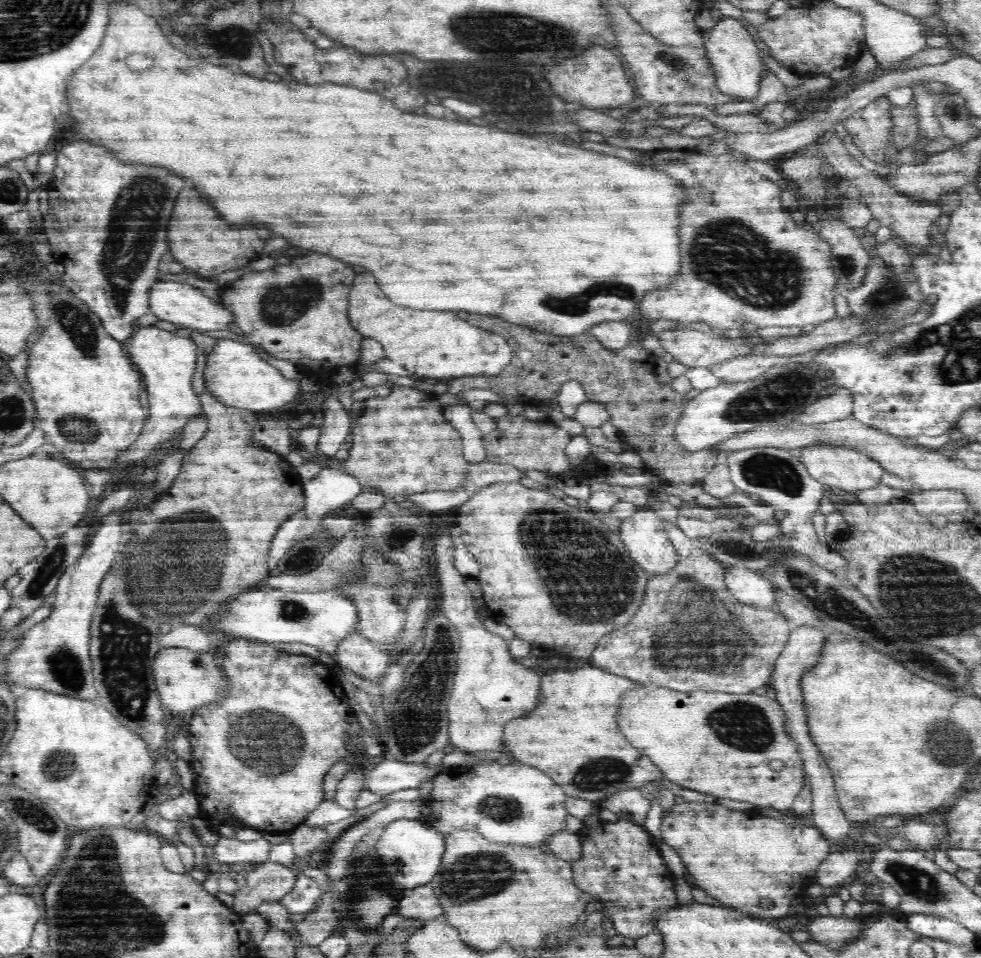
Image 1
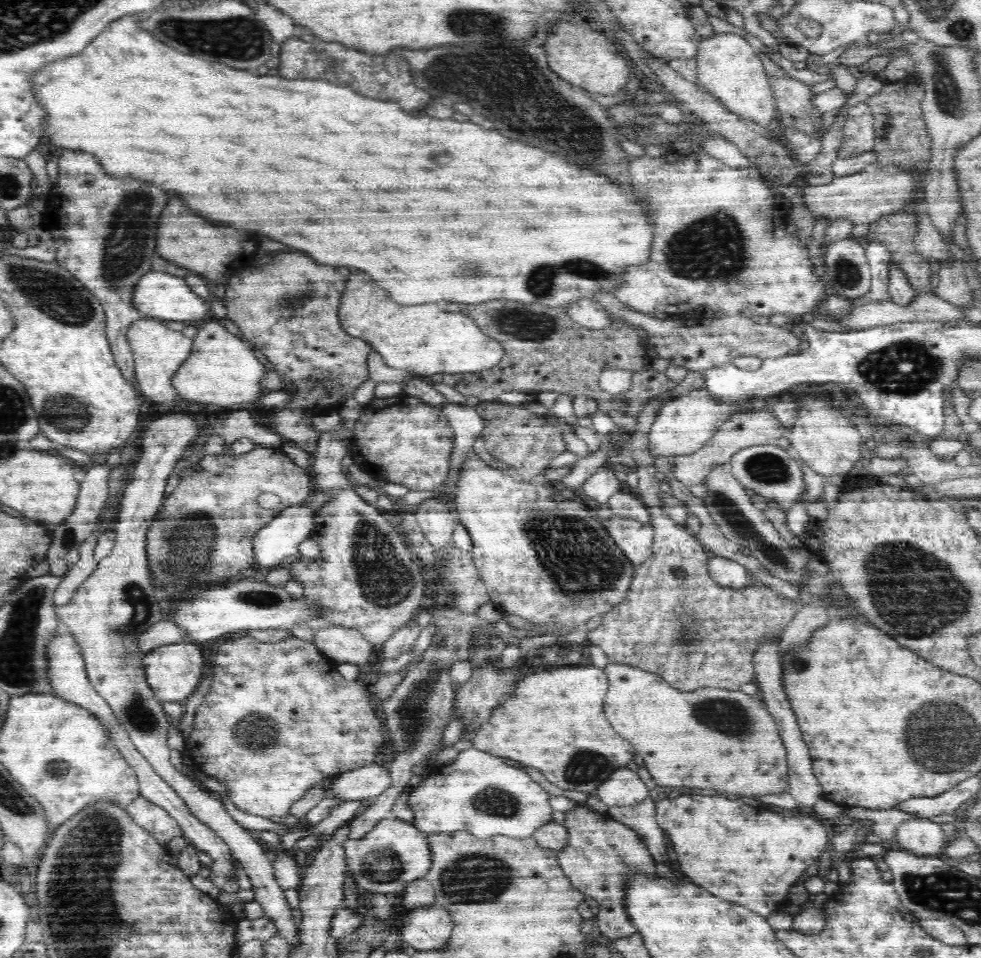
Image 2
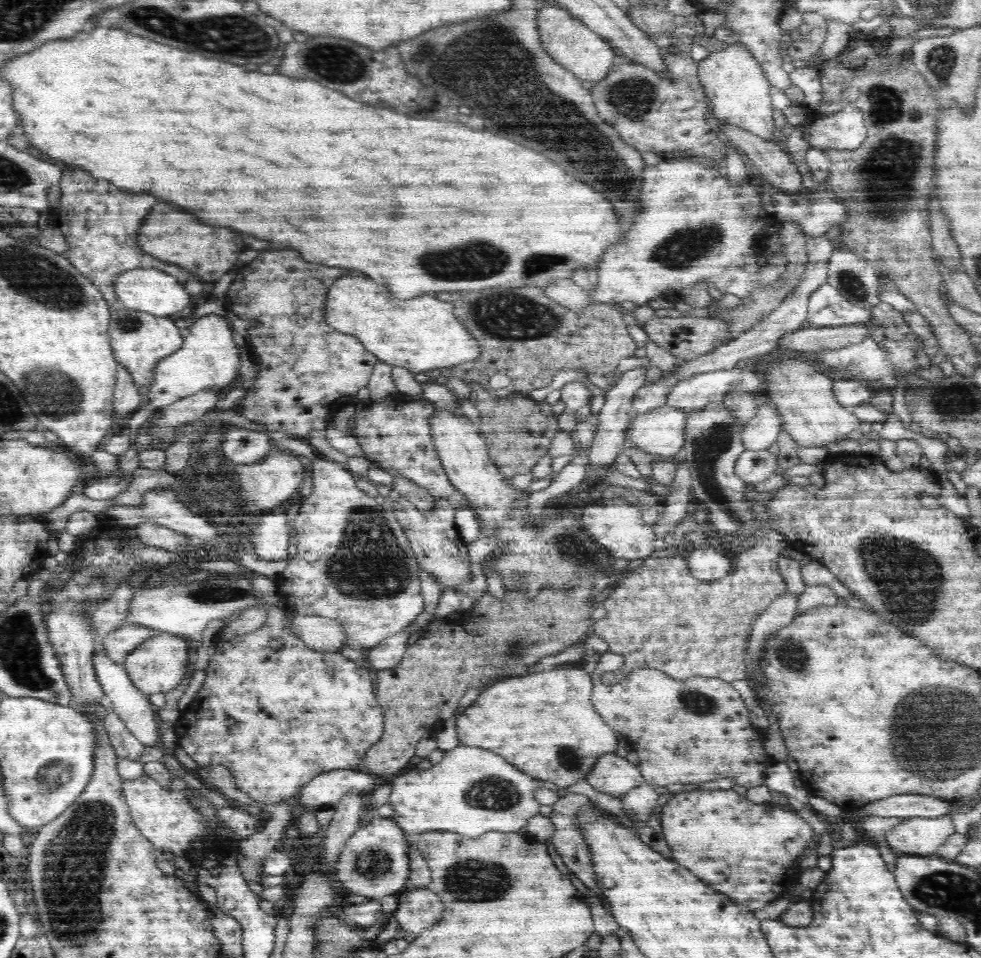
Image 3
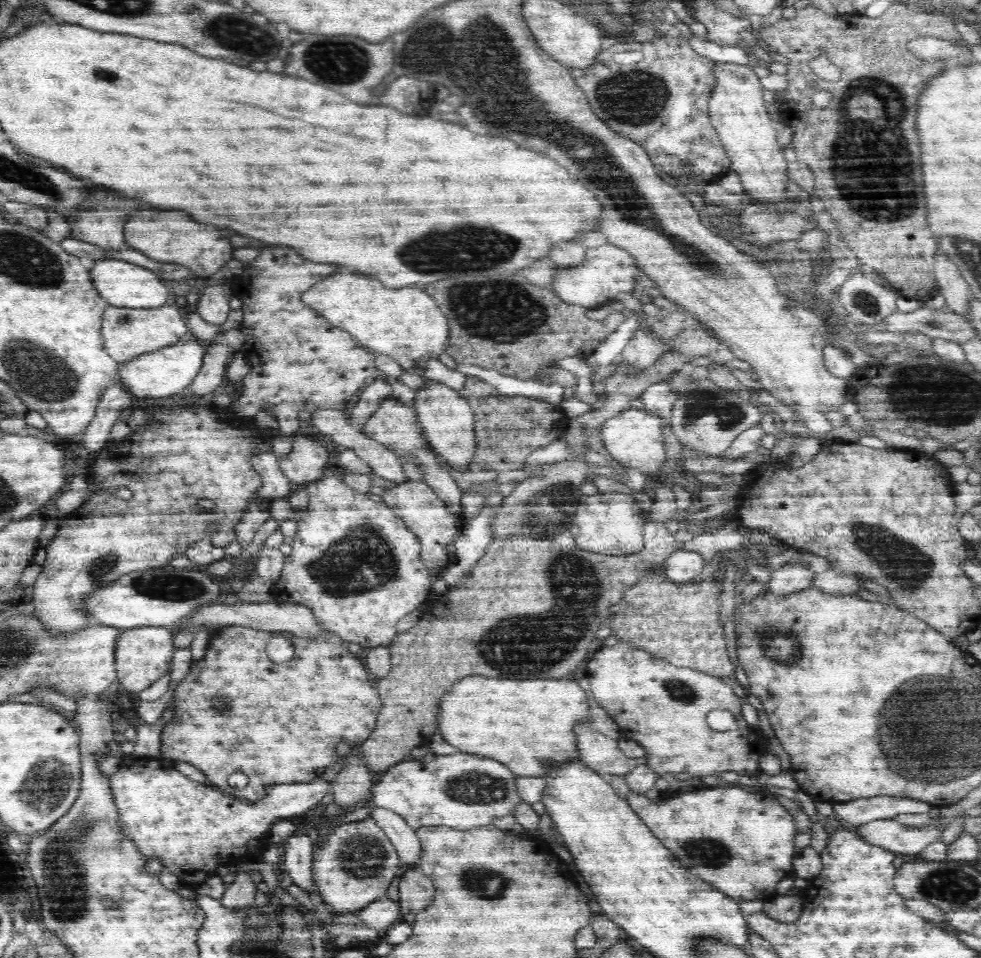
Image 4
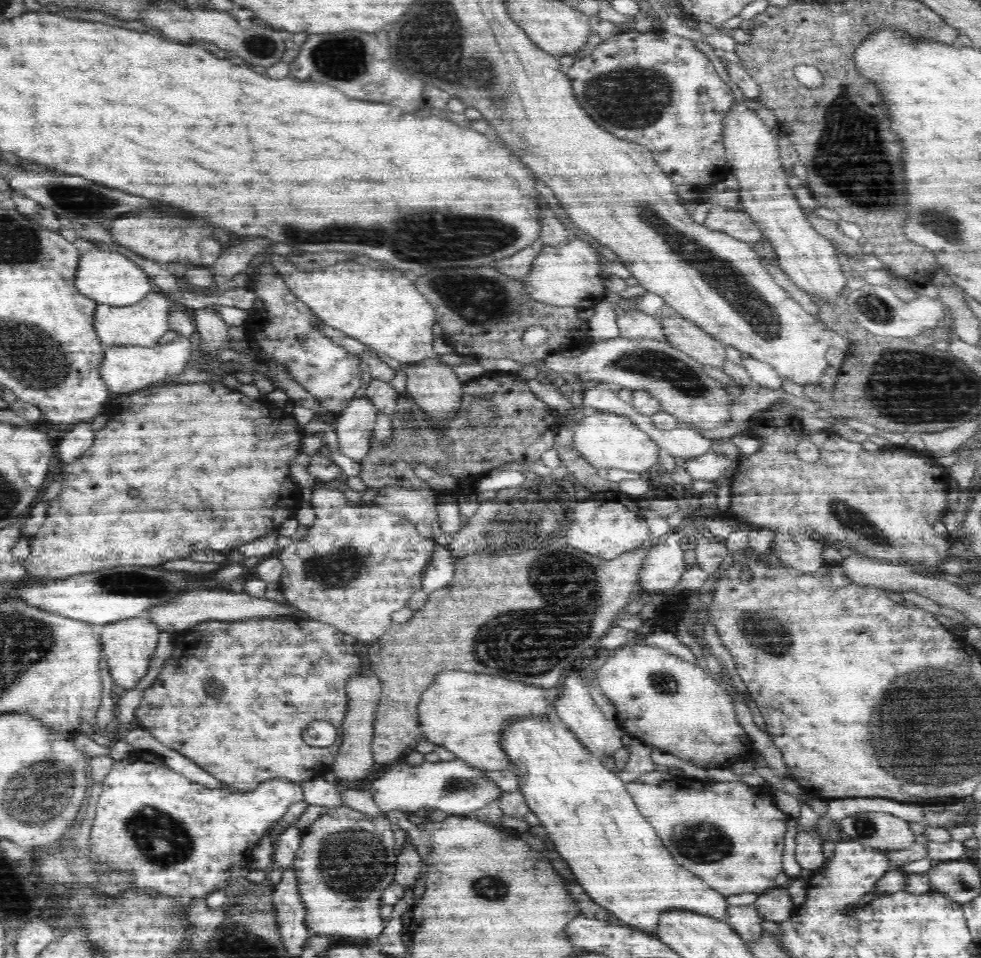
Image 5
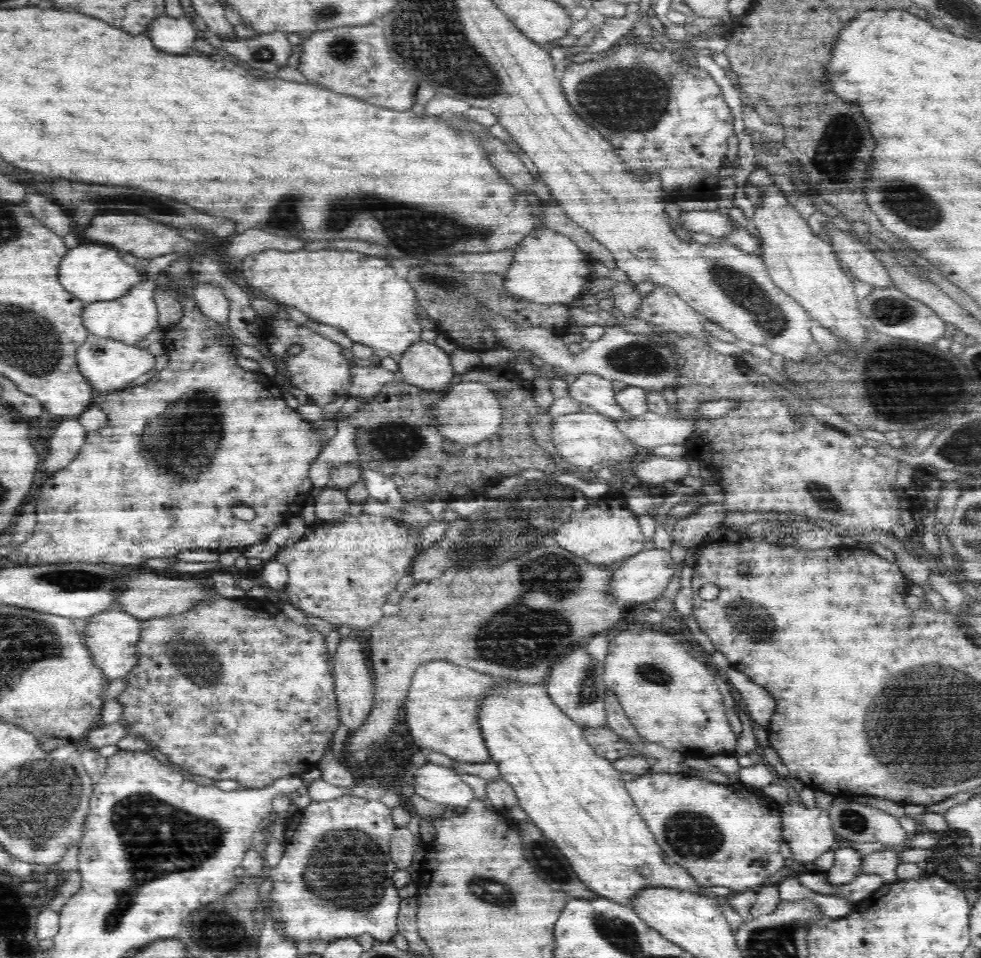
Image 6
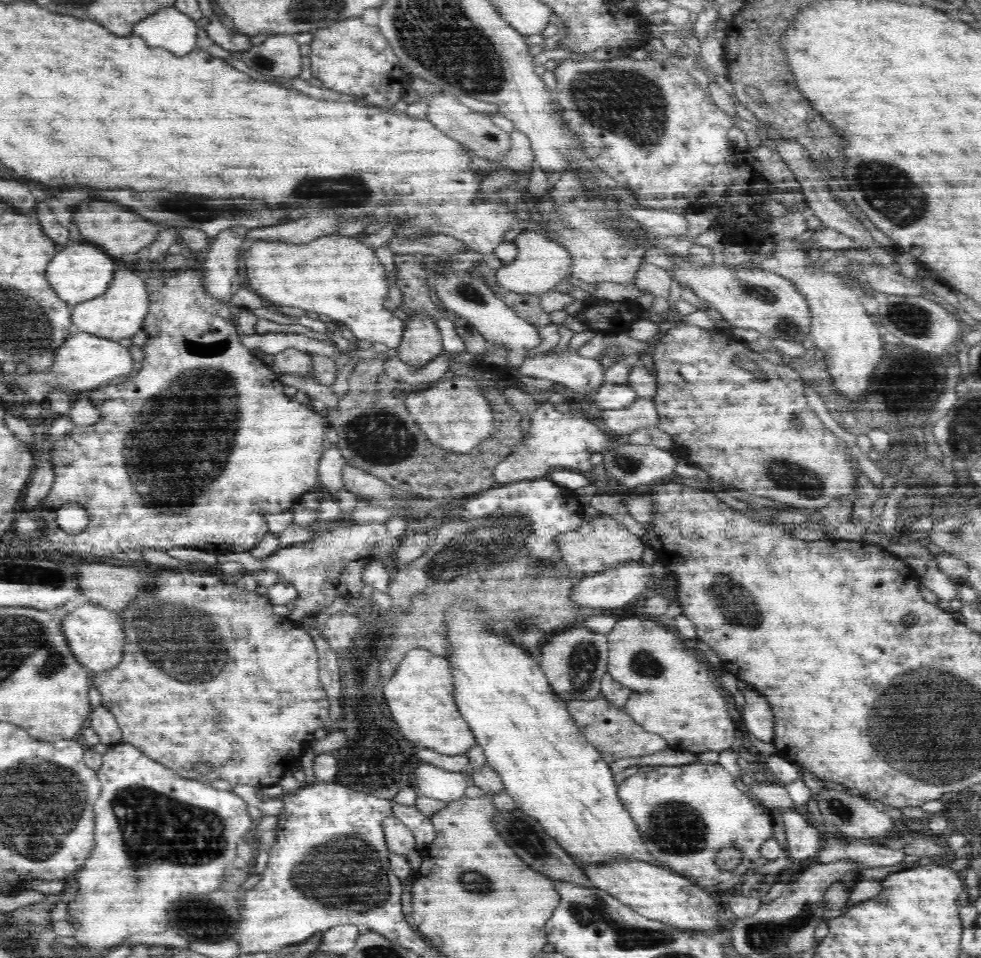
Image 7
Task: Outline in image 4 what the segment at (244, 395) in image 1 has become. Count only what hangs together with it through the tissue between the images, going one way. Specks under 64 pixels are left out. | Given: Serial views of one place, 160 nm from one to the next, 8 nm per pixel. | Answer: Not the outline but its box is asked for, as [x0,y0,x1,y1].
[115,281,231,399]

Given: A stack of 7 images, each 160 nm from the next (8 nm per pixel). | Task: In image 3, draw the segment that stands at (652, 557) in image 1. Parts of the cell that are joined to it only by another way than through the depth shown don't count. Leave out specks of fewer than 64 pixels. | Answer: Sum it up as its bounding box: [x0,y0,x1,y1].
[581,497,654,561]

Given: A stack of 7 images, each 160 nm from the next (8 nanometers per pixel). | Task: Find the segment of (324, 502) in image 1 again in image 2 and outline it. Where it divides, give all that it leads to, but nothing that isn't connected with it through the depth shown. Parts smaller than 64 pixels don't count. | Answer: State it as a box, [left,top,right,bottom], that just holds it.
[254,505,314,566]

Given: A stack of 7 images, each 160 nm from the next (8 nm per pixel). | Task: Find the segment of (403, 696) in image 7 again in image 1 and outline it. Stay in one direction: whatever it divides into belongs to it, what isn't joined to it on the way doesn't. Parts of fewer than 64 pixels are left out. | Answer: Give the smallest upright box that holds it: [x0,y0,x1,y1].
[499,664,677,808]

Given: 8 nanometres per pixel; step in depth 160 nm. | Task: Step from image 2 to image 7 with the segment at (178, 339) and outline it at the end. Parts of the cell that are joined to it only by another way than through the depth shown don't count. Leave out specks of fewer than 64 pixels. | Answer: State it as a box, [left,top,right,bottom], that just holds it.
[71,263,147,342]

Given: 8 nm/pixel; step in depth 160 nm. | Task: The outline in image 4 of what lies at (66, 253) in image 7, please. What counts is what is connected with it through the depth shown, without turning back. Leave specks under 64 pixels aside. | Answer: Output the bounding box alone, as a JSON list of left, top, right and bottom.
[90,259,173,308]

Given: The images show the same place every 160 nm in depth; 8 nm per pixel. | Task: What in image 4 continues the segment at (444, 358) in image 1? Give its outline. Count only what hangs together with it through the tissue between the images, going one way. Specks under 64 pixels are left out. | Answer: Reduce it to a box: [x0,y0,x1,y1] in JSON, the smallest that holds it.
[299,272,446,371]

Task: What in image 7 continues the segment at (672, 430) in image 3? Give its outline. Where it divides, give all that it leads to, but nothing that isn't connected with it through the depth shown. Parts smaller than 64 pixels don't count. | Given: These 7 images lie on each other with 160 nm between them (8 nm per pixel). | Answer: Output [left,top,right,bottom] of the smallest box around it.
[493,398,612,484]

